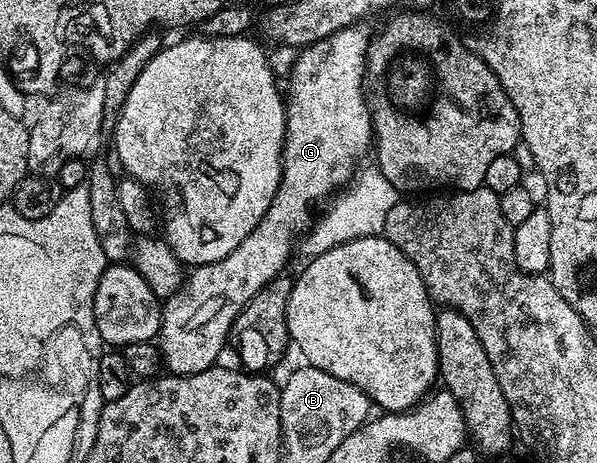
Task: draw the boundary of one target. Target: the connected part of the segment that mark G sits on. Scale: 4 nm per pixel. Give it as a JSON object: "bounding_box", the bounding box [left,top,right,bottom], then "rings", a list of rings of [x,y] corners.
{"bounding_box":[159,24,375,375],"rings":[[[358,24],[343,27],[321,42],[306,46],[300,51],[287,85],[289,94],[285,98],[285,143],[281,153],[281,183],[263,220],[222,262],[212,262],[188,271],[181,288],[164,299],[161,311],[161,333],[159,335],[160,357],[164,369],[170,375],[194,374],[210,370],[218,361],[225,341],[230,341],[231,327],[243,308],[270,280],[278,277],[289,262],[289,253],[294,253],[295,243],[302,232],[310,229],[314,221],[313,202],[324,203],[330,196],[349,185],[362,165],[361,157],[370,153],[375,142],[373,116],[367,101],[367,59],[371,45],[371,34]]]}

